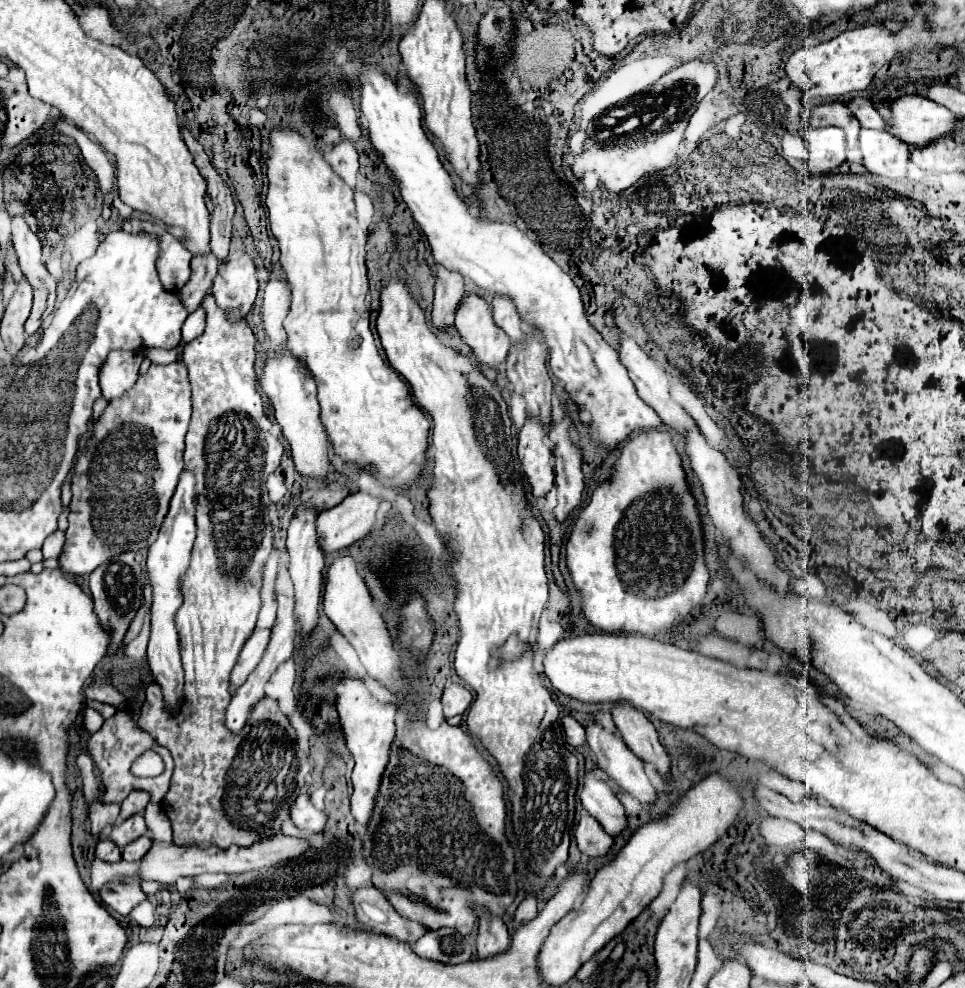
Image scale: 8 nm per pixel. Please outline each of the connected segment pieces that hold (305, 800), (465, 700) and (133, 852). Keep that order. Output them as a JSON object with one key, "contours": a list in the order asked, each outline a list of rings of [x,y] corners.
{"contours":[[[[308,792],[298,794],[294,806],[290,808],[290,816],[292,816],[292,822],[304,832],[320,832],[322,828],[326,828],[326,822],[328,822],[326,812],[318,810],[310,802],[310,794]]],[[[448,684],[444,688],[442,694],[442,708],[444,708],[444,716],[456,716],[456,714],[464,714],[466,708],[472,702],[472,694],[468,688],[460,686],[460,684]]],[[[140,836],[138,840],[134,840],[132,844],[128,844],[124,850],[122,850],[122,858],[126,862],[138,862],[152,846],[152,840],[148,836]]]]}

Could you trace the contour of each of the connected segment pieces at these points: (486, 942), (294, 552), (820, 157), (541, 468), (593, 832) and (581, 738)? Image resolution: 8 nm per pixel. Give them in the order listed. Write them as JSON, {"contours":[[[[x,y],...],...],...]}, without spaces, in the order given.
{"contours":[[[[484,910],[478,918],[480,930],[478,930],[478,958],[490,958],[496,954],[502,954],[510,948],[510,934],[502,922],[502,918],[492,918]]],[[[300,504],[296,514],[290,520],[288,526],[288,554],[290,554],[290,578],[294,584],[294,592],[296,592],[296,614],[298,614],[298,622],[300,622],[300,630],[302,632],[310,632],[316,626],[318,620],[318,606],[320,606],[320,596],[322,596],[322,586],[324,586],[324,552],[318,544],[318,536],[316,536],[316,518],[318,512],[312,506]]],[[[810,128],[804,140],[810,152],[810,172],[814,174],[830,172],[846,160],[846,138],[842,128]]],[[[526,418],[518,434],[518,458],[532,484],[532,494],[536,498],[546,496],[554,484],[552,450],[546,446],[546,428],[538,420]]],[[[582,814],[580,822],[576,826],[576,842],[580,852],[588,856],[604,856],[608,848],[612,846],[612,836],[604,832],[602,824],[596,822],[590,814]]],[[[564,716],[562,726],[564,726],[566,740],[570,746],[574,746],[574,748],[586,746],[586,732],[584,732],[584,726],[580,722],[576,722],[572,716]]]]}

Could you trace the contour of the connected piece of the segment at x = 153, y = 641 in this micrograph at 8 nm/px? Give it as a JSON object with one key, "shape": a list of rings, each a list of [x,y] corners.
{"shape":[[[184,470],[180,474],[180,482],[176,486],[176,492],[170,502],[170,510],[166,514],[166,520],[160,528],[160,534],[156,542],[148,548],[146,556],[146,574],[152,584],[152,610],[150,610],[150,642],[148,642],[148,664],[154,674],[154,680],[162,686],[164,698],[168,700],[168,708],[176,708],[182,698],[182,686],[184,686],[184,672],[180,664],[180,652],[178,652],[178,630],[174,616],[182,602],[180,592],[180,578],[188,570],[190,564],[190,552],[196,538],[196,478],[190,470]]]}

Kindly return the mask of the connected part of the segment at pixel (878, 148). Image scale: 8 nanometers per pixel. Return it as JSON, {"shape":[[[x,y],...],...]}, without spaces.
{"shape":[[[860,130],[860,150],[862,164],[868,172],[882,178],[902,178],[906,174],[906,162],[910,158],[910,148],[894,138],[892,134],[876,130]]]}

